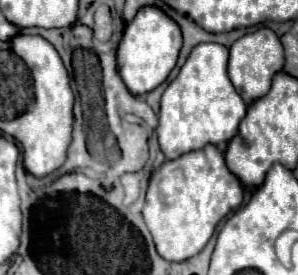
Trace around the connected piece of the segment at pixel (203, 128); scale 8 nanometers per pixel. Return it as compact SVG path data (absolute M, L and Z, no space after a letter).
M199 44L191 50L177 78L163 92L157 138L167 160L175 160L181 154L199 150L207 144L217 146L229 142L235 132L239 132L247 106L227 76L227 60L229 50L221 44Z

